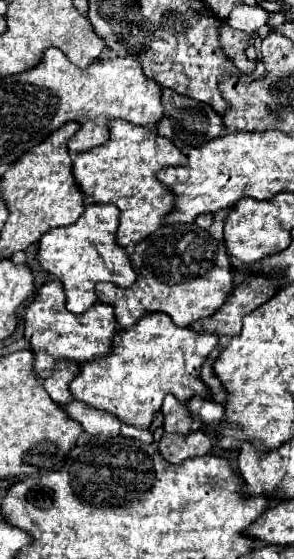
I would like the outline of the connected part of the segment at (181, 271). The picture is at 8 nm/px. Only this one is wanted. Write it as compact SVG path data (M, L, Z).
M195 223L163 225L159 231L135 245L131 263L137 271L137 281L133 287L123 291L123 299L119 299L119 289L105 295L103 283L95 287L97 297L115 307L115 317L121 329L133 327L143 315L153 311L163 311L171 315L177 325L189 327L193 321L215 313L233 289L231 261L225 243L211 237L209 231Z

